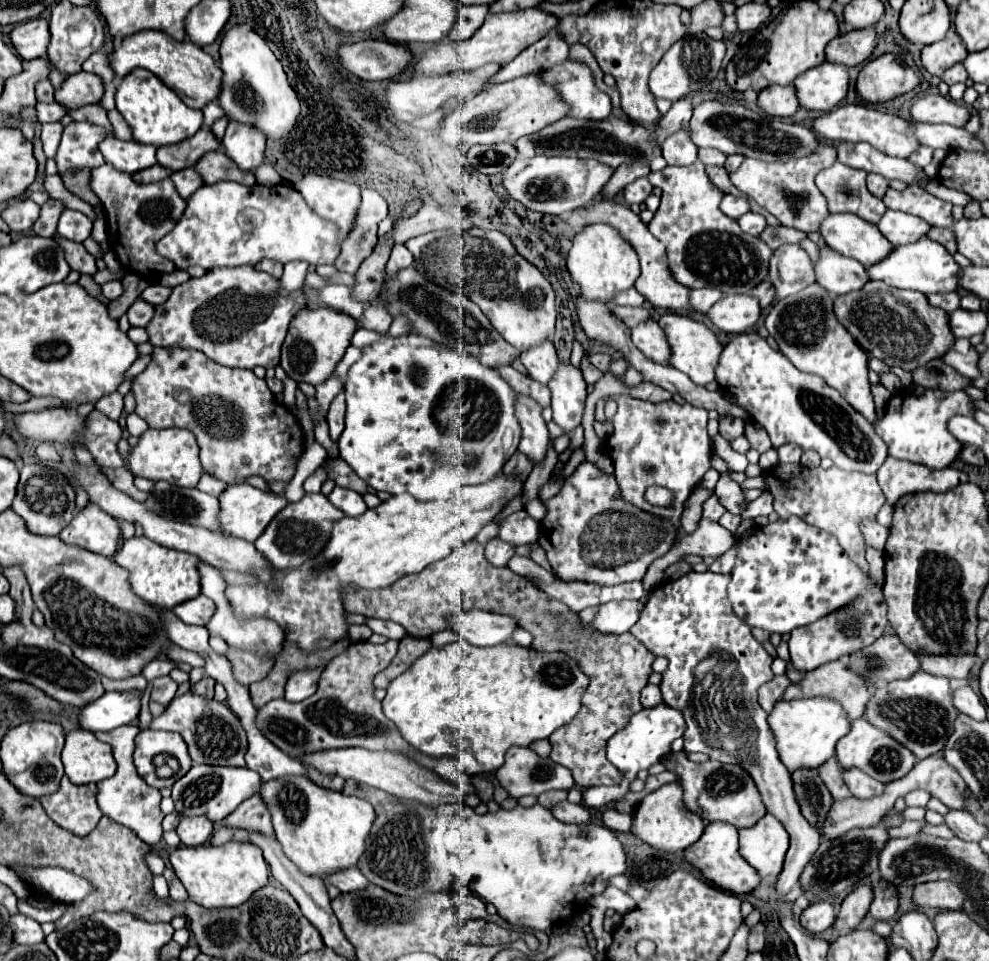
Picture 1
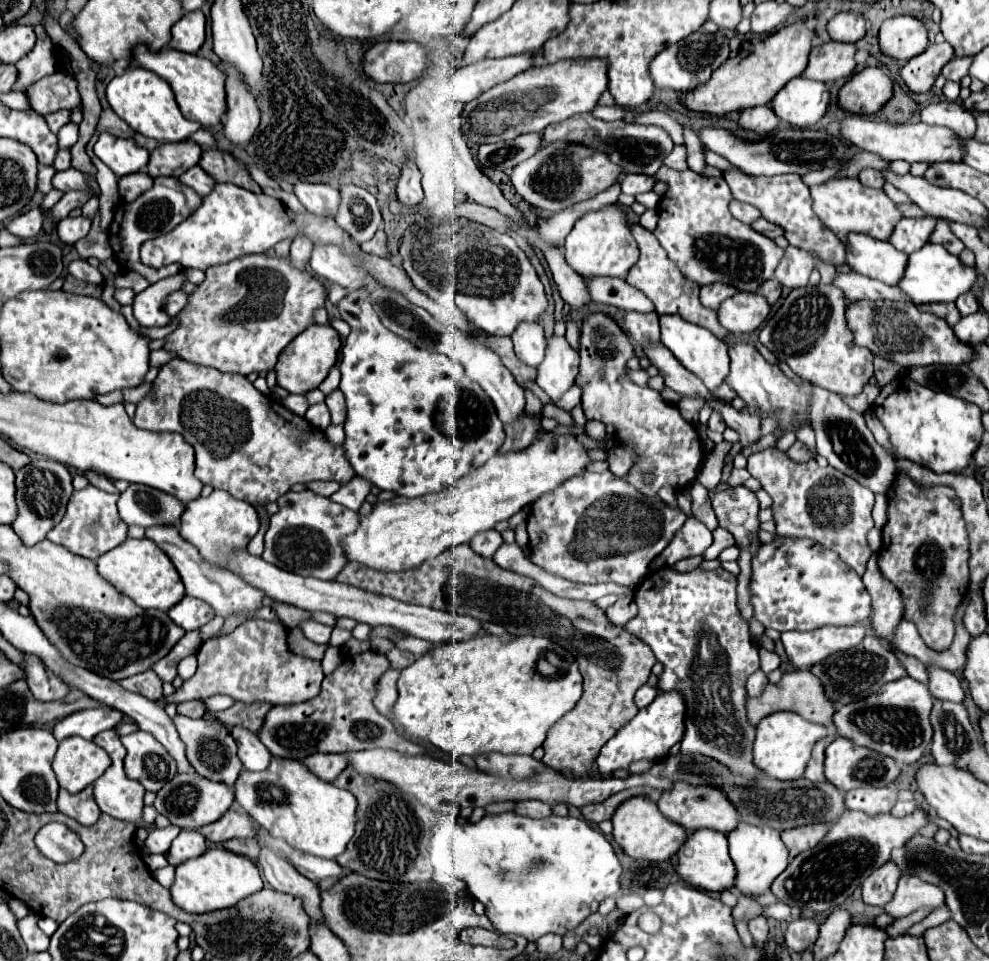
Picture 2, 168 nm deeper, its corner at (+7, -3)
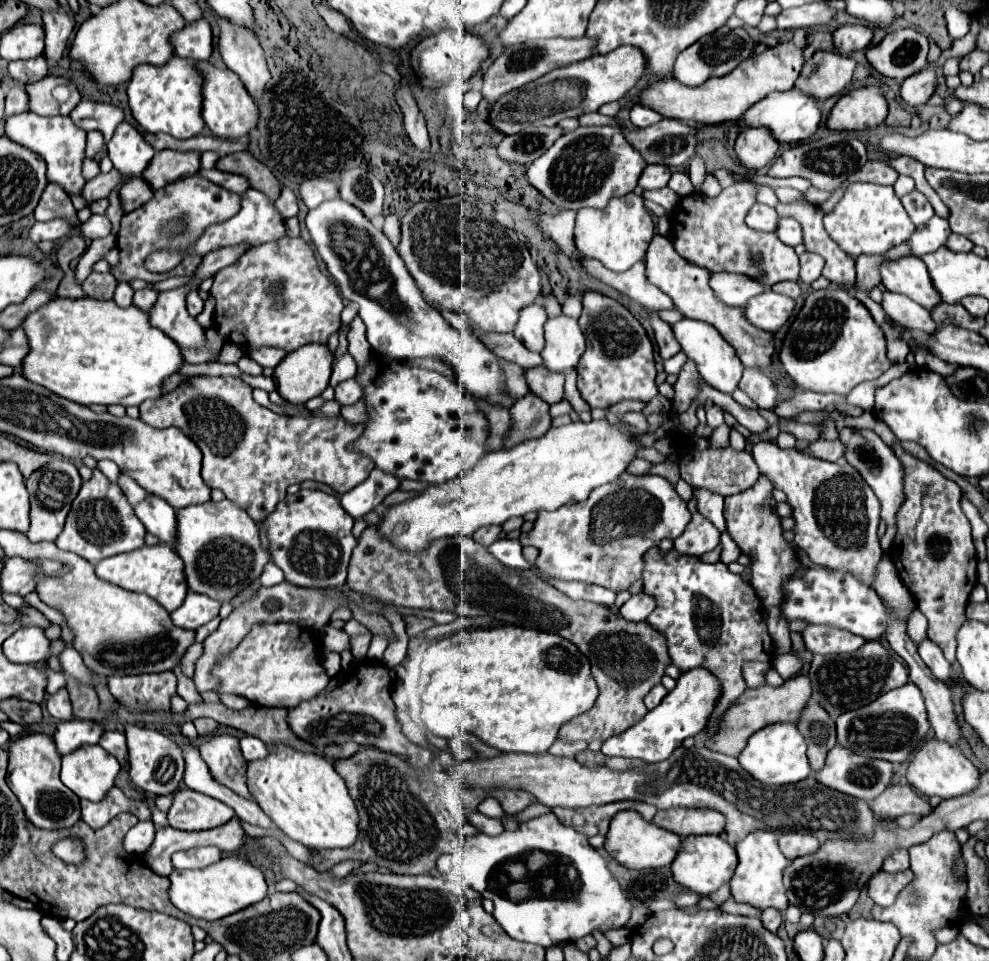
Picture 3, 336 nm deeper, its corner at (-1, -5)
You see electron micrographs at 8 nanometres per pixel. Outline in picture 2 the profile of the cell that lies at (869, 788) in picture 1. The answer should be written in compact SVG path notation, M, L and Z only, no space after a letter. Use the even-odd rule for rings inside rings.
M886 786L886 788L856 788L846 794L846 808L848 810L860 810L864 814L886 814L892 810L892 806L898 800L898 790Z

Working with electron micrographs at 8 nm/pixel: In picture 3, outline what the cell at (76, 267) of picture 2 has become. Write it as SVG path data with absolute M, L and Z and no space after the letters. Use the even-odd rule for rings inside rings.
M92 272L84 282L82 288L88 296L92 298L102 298L102 300L110 300L114 296L114 288L116 288L116 278L112 274L98 274Z

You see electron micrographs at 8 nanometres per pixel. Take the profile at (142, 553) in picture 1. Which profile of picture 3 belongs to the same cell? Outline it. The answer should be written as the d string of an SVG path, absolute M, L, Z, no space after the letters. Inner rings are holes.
M166 544L142 546L142 548L126 552L126 554L116 554L116 556L104 558L96 564L96 576L106 580L106 582L112 582L124 590L148 594L160 606L164 606L168 612L174 612L176 608L180 608L186 594L188 594L182 558L172 548L168 548Z

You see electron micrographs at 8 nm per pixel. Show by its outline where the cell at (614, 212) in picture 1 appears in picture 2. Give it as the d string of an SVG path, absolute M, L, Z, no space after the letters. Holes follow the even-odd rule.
M632 224L632 234L634 234L638 246L640 246L640 260L632 266L632 270L628 272L626 280L628 280L634 288L642 290L642 292L654 302L656 312L658 312L660 316L662 316L662 314L678 314L678 316L682 316L684 320L692 322L692 324L698 324L698 326L702 326L702 328L708 328L716 338L724 340L724 338L728 336L728 330L724 330L724 328L720 326L718 314L716 314L714 310L708 310L706 306L702 306L700 296L698 296L698 294L700 294L700 284L696 284L696 282L684 278L684 274L680 274L678 266L666 256L666 250L660 246L658 238L656 238L652 232L644 230L640 224Z

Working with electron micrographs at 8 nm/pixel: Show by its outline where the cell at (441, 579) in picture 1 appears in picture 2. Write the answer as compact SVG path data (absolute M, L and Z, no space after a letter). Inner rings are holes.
M468 544L452 546L452 550L444 550L440 558L424 562L420 570L404 570L404 574L380 574L380 570L368 570L356 562L346 562L336 580L408 604L466 614L480 622L494 622L510 634L554 638L554 642L570 650L584 676L584 694L576 708L560 718L548 732L542 744L546 752L542 762L558 772L572 770L578 778L590 776L600 748L634 718L638 712L634 692L648 682L652 666L656 664L650 646L640 642L634 634L628 634L622 626L608 622L606 612L594 602L558 598L532 578L504 570L496 566L492 558L480 558Z

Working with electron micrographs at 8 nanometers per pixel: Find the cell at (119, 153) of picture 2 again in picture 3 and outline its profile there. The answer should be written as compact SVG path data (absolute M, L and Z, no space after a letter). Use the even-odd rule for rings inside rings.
M122 122L108 142L108 158L124 178L142 176L154 154L156 150L128 122Z

